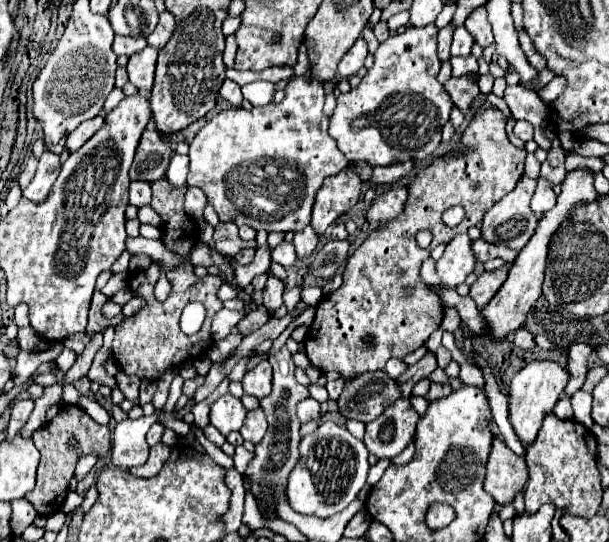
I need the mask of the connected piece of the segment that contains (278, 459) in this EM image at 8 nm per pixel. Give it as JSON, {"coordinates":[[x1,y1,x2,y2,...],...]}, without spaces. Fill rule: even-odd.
{"coordinates":[[287,348,269,356,269,364,273,368,273,392,261,400,261,408,265,410,267,420,269,420,269,430,267,430,265,438,255,446,255,456,243,474,251,484,251,494,263,506,261,516,265,520,269,520,271,514,277,516,279,496,287,492,289,474,295,468,295,464,299,462,301,436,299,436,299,420,295,416,295,406,297,406,297,402,301,402,303,398,309,396,309,390,295,380,295,364,293,364,291,352]]}

